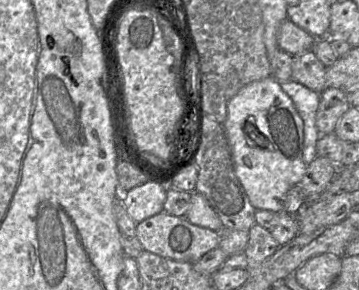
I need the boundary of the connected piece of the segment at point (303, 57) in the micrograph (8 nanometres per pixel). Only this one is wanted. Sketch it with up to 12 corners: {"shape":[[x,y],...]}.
{"shape":[[312,50],[293,56],[292,80],[318,93],[326,67]]}

